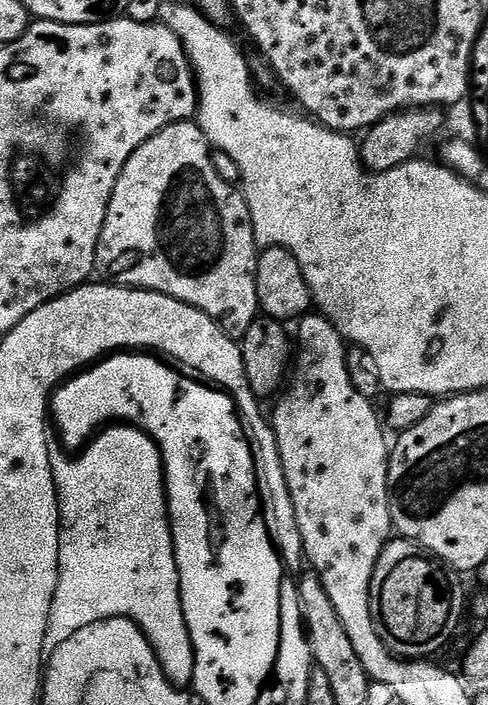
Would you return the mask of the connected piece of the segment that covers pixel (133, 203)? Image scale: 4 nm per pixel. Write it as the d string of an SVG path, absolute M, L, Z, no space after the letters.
M173 122L168 124L161 132L154 134L126 162L122 174L116 183L116 189L112 195L112 201L108 207L108 217L104 223L104 235L102 237L103 255L116 260L112 268L125 276L129 285L137 288L147 288L157 292L167 292L169 296L176 296L187 304L194 304L200 307L202 304L212 304L212 308L240 308L244 304L244 296L252 296L252 288L256 285L256 268L260 264L260 252L256 248L256 228L252 225L252 212L248 209L248 200L220 173L220 164L214 156L213 145L204 148L204 141L210 136L199 123L196 122Z

